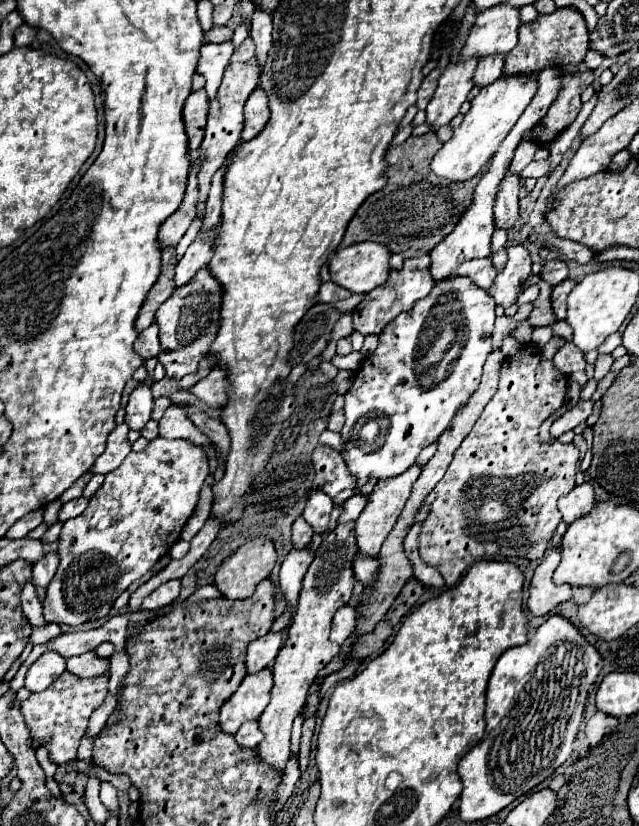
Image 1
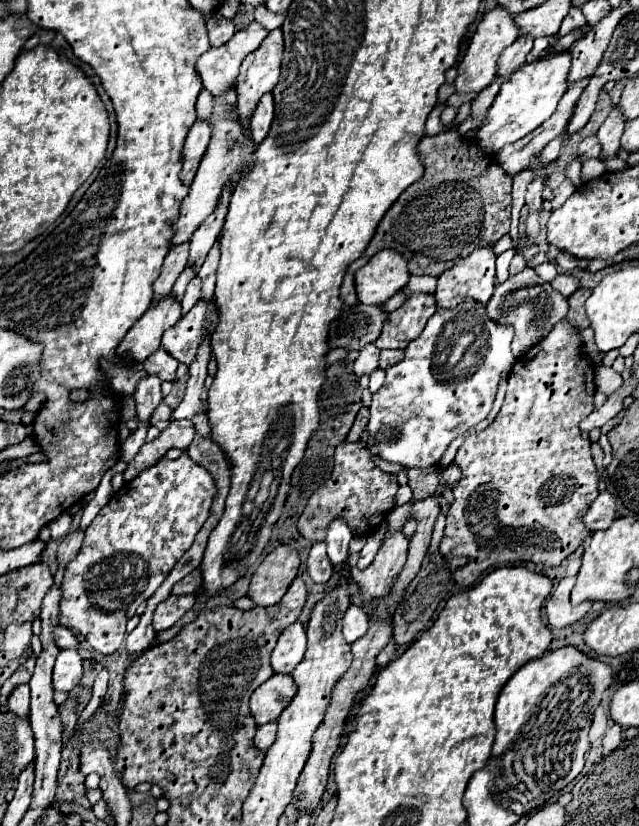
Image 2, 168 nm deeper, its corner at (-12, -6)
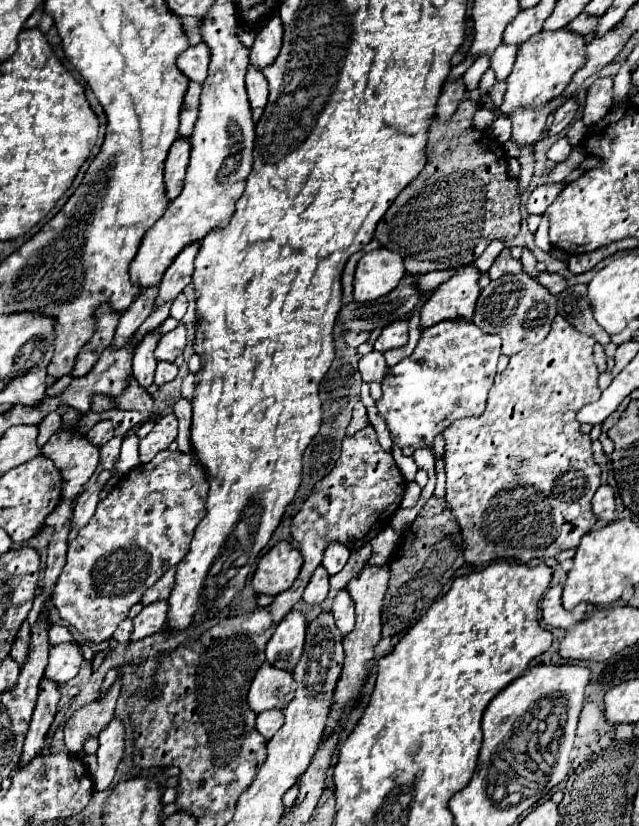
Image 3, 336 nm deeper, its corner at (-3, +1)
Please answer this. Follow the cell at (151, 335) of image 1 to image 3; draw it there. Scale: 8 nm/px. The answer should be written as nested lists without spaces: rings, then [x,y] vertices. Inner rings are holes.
[[[157,362],[157,370],[155,370],[155,384],[163,386],[171,380],[175,380],[177,376],[177,364],[173,362]]]

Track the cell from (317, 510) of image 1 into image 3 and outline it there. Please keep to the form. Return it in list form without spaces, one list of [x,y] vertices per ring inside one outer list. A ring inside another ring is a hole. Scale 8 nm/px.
[[[333,542],[327,550],[325,550],[325,558],[323,558],[323,568],[329,572],[329,576],[337,574],[343,570],[343,566],[349,560],[349,548],[341,546],[337,542]]]

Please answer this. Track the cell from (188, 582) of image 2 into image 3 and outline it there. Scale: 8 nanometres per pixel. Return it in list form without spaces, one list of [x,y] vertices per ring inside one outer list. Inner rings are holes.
[[[175,568],[167,570],[151,588],[147,588],[147,592],[143,594],[141,604],[147,606],[147,604],[151,604],[155,600],[167,600],[171,590],[173,590],[173,584],[175,584]]]

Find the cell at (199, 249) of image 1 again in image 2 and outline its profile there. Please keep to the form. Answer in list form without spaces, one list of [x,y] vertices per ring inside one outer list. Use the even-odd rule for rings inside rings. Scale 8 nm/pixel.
[[[194,277],[194,279],[188,283],[186,293],[184,293],[184,299],[182,299],[182,313],[188,313],[198,299],[200,299],[200,279]]]

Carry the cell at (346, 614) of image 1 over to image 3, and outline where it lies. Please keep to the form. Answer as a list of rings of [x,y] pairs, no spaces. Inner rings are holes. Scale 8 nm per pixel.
[[[341,590],[335,596],[331,614],[335,618],[335,626],[341,630],[343,636],[355,626],[355,604],[353,604],[353,598],[351,598],[351,594],[347,590]]]

